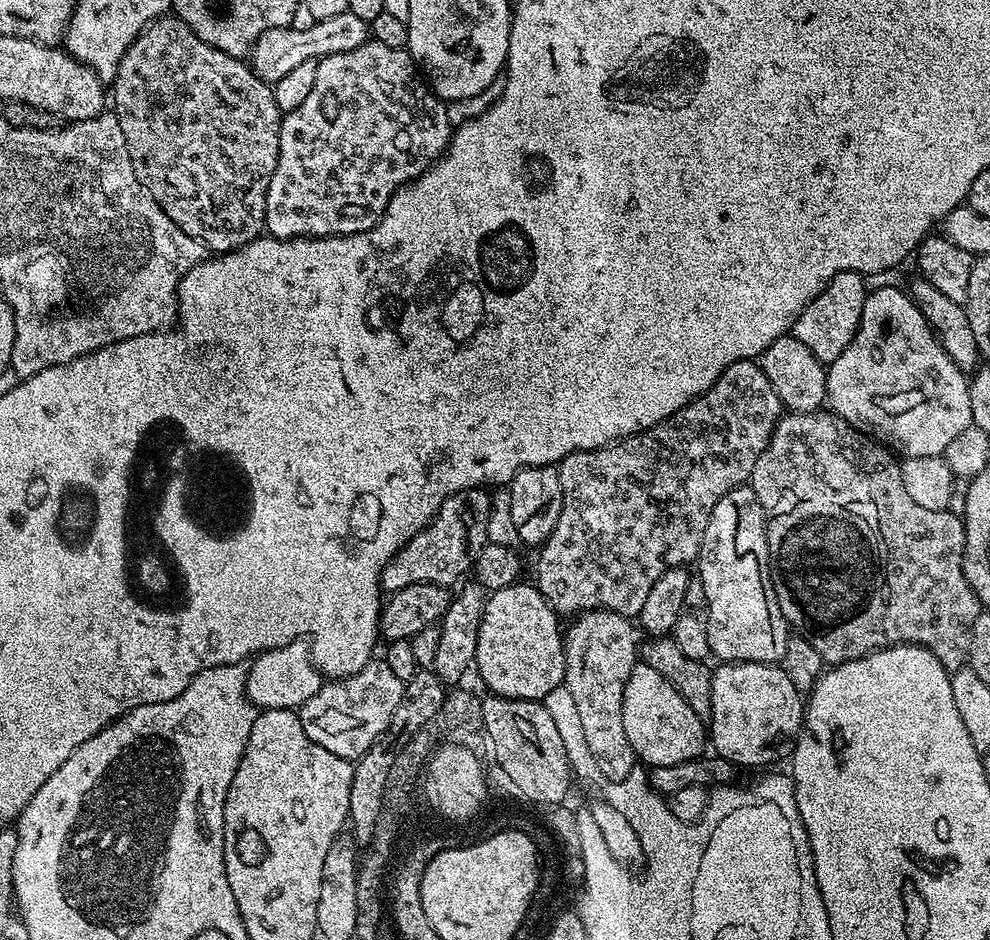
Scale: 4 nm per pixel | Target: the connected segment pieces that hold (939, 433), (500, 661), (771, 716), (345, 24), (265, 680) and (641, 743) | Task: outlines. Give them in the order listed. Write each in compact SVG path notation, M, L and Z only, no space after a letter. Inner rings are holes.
M899 287L869 291L866 302L862 306L860 325L850 346L846 346L846 350L842 350L842 354L838 354L838 358L834 358L834 362L827 365L826 371L828 373L827 407L837 416L854 425L858 431L871 436L873 440L889 449L895 450L901 457L943 456L946 446L950 446L950 442L954 442L954 438L958 438L958 434L962 434L962 430L973 427L970 414L970 390L968 389L969 377L961 372L958 366L954 366L954 362L946 354L946 350L937 340L935 332L932 331L932 327L928 325L926 318L918 310L916 303L913 302L907 291L901 290Z
M517 582L491 593L484 601L484 613L478 626L478 646L474 672L493 696L505 696L515 700L539 700L543 702L551 691L564 682L564 636L562 620L546 602L535 583Z
M724 662L712 674L712 719L710 721L710 744L715 755L726 758L734 766L745 764L748 768L756 768L759 764L772 764L775 760L791 757L792 745L795 744L801 728L804 727L805 697L796 689L794 682L786 674L780 664L759 664L746 662L733 664Z
M346 11L334 18L313 20L306 30L294 27L266 30L252 44L250 67L259 80L267 80L273 85L290 70L307 60L321 61L330 54L342 54L346 50L358 50L358 46L367 44L370 39L369 21L358 18L358 14Z
M304 638L291 640L281 648L271 648L268 652L259 653L251 664L244 678L244 693L257 710L298 710L309 698L318 694L322 683L321 674L312 661L309 641Z
M638 662L634 670L630 670L630 678L626 678L626 690L622 694L622 730L626 730L626 738L630 738L637 761L652 768L690 762L706 748L705 721L690 710L690 702L674 690L665 676L643 662Z

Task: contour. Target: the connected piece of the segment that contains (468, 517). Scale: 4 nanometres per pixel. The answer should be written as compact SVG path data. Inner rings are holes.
M483 487L467 488L446 498L446 502L442 502L440 509L436 511L436 517L422 531L414 534L414 538L410 538L410 542L406 542L406 546L402 546L402 550L398 550L398 554L394 554L392 561L384 567L384 573L380 576L381 589L391 594L415 584L452 586L452 583L460 576L460 564L473 563L478 552L478 545L488 531L488 511L492 508L492 502L489 493L484 492L487 491Z

